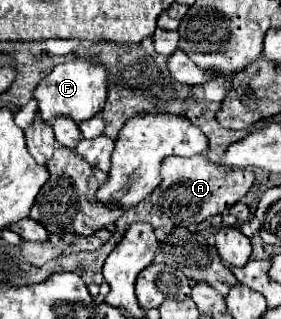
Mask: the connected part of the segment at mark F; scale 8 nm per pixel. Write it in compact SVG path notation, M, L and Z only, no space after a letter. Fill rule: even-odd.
M75 58L63 64L57 64L51 74L47 74L39 86L33 92L33 98L37 100L37 112L39 118L49 122L53 116L67 116L73 122L83 122L99 114L105 106L107 98L107 72L103 66L93 64L85 58Z

